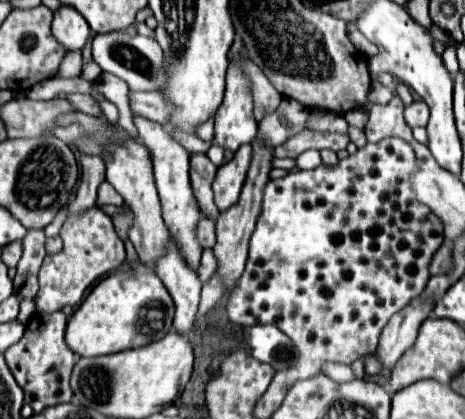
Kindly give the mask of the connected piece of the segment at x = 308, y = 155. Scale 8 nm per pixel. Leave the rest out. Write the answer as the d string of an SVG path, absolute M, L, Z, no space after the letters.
M307 150L307 152L303 152L303 154L297 158L297 168L299 168L299 170L311 170L311 168L317 168L319 164L321 164L319 150Z

